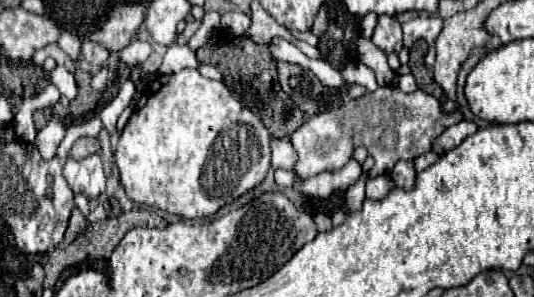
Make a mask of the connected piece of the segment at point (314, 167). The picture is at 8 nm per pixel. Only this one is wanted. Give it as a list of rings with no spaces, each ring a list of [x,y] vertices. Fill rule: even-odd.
[[[397,85],[379,87],[375,93],[351,99],[339,109],[313,115],[291,135],[291,143],[299,155],[295,173],[301,179],[307,179],[325,171],[343,169],[353,157],[353,151],[363,145],[375,159],[375,175],[379,175],[401,159],[415,159],[421,153],[427,153],[431,149],[431,141],[459,121],[459,111],[451,115],[441,113],[441,103],[423,91],[403,93]]]

